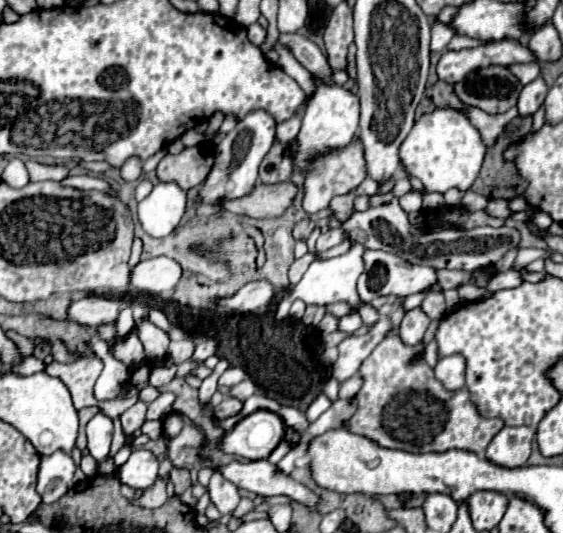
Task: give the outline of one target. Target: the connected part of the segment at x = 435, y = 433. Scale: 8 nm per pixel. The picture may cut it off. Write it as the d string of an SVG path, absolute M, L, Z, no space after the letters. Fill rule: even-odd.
M402 299L396 303L392 317L394 333L378 343L374 353L370 353L370 357L362 363L360 375L364 377L364 385L356 395L358 411L352 415L346 427L352 433L374 437L378 445L386 445L388 449L406 449L412 453L464 449L484 453L492 437L504 427L502 421L478 417L478 413L474 413L474 405L470 405L470 397L466 397L466 389L458 393L446 391L426 361L410 365L408 359L422 349L422 343L408 347L398 337L398 325L404 317Z

